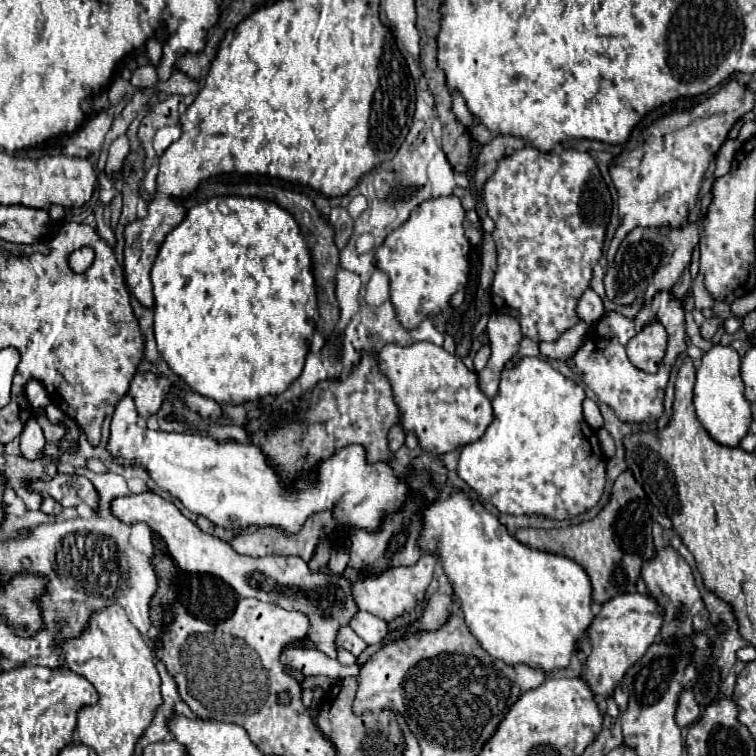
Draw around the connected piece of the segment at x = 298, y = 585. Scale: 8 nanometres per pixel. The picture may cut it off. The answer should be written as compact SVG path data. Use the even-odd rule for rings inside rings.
M140 493L140 495L114 499L112 511L120 521L148 523L152 531L162 535L162 539L168 545L168 553L172 555L172 559L182 571L216 575L228 585L232 585L232 589L240 597L254 597L260 601L280 605L282 609L288 611L304 613L310 621L310 631L308 631L310 641L314 641L314 645L330 657L334 657L338 651L336 645L338 629L348 625L350 619L358 613L358 605L352 597L352 583L348 583L344 575L332 575L332 573L324 575L322 571L312 571L308 563L302 561L300 557L268 555L268 557L254 559L248 555L240 555L230 547L230 543L200 531L196 523L184 517L172 501L156 493Z

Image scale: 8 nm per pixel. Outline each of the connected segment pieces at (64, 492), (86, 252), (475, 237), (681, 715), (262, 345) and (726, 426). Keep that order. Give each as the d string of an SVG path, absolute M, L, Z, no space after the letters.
M58 473L50 481L32 481L30 489L54 497L58 503L64 507L76 507L80 503L86 503L90 509L98 509L98 493L94 485L76 473L72 475L62 475Z
M82 247L70 255L70 267L76 273L84 273L92 265L92 261L94 261L92 247Z
M466 211L466 219L464 219L464 231L466 231L466 237L472 245L478 245L480 239L482 239L482 223L476 215L476 211Z
M684 689L678 695L678 703L676 703L676 723L680 727L686 727L694 723L698 717L700 717L700 707L694 701L694 693L690 693L690 689Z
M212 197L208 205L192 207L184 221L166 237L160 247L160 253L152 267L152 287L154 287L154 336L158 343L158 351L168 367L194 391L216 403L228 405L244 405L252 401L260 401L268 395L284 393L292 381L298 379L304 367L304 359L312 341L312 333L318 323L318 299L316 299L316 285L312 275L312 259L308 245L298 229L294 217L278 207L272 201L264 199L248 199L248 197Z
M714 345L702 357L702 365L696 373L694 385L694 409L700 425L720 445L738 447L752 423L751 403L744 397L744 385L740 379L740 355L734 347Z

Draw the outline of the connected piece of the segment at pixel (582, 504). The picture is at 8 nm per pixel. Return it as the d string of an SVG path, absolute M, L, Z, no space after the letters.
M520 359L520 367L504 369L496 397L492 399L494 421L486 433L462 447L458 475L500 513L510 515L542 515L550 519L568 519L592 509L606 485L606 457L600 449L596 431L584 421L582 401L584 389L562 373L554 371L548 361Z

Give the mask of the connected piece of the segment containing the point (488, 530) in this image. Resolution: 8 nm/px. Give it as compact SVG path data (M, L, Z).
M454 489L450 497L436 499L420 509L422 533L418 545L422 551L440 559L444 575L452 585L454 597L462 605L462 613L470 633L478 639L484 651L508 665L528 663L544 671L566 669L574 653L576 639L586 635L592 621L592 587L586 571L568 557L544 553L522 545L514 539L496 515L486 511L462 489Z

